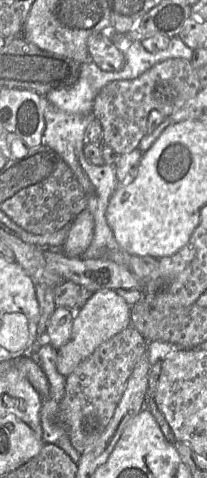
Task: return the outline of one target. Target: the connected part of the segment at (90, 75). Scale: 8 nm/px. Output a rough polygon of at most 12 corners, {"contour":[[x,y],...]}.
{"contour":[[94,61],[77,82],[47,100],[71,114],[92,114],[95,98],[116,75]]}

